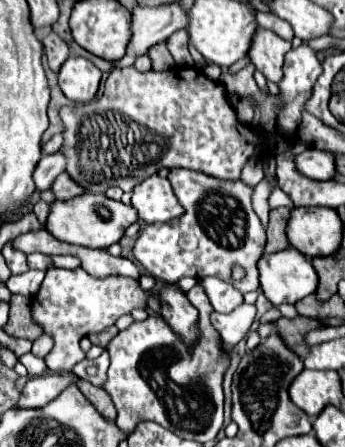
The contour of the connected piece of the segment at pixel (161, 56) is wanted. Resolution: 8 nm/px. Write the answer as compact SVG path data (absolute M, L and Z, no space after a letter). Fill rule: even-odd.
M166 41L162 43L156 43L154 47L148 49L148 57L152 61L152 69L154 71L166 71L170 67L174 67L174 59L166 47Z

